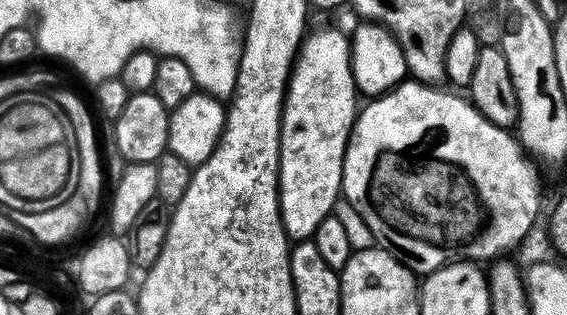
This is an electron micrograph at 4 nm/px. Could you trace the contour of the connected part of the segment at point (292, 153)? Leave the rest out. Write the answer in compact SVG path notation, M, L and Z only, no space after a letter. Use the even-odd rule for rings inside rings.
M329 28L326 32L317 32L308 37L301 45L296 65L287 89L285 97L285 113L281 118L281 182L279 191L281 194L281 220L285 224L285 230L290 237L297 242L305 242L316 237L319 226L327 217L334 215L338 200L343 196L343 170L345 169L345 155L349 149L349 140L353 136L353 127L357 124L359 115L359 93L357 83L353 77L353 45L348 35Z

